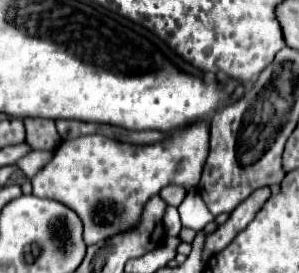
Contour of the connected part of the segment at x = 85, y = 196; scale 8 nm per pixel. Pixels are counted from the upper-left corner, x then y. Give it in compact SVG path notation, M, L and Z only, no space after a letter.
M205 119L169 133L163 141L133 145L105 135L83 135L63 141L53 161L33 179L33 195L61 201L77 211L85 225L85 243L93 245L139 223L145 203L167 183L195 189L209 153L209 127Z

